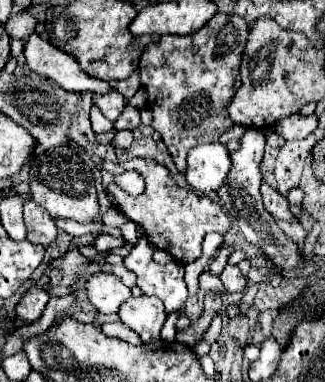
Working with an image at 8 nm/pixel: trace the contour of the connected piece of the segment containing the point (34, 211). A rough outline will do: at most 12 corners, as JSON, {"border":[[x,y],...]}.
{"border":[[34,200],[24,204],[28,242],[52,246],[58,228]]}

